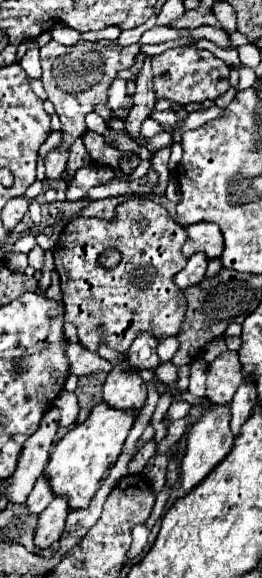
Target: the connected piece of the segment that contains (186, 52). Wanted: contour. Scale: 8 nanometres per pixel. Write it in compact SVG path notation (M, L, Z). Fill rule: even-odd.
M176 47L162 55L152 57L152 71L154 71L156 97L166 97L180 105L214 101L218 95L230 89L228 65L216 59L210 51L198 49L198 47Z

